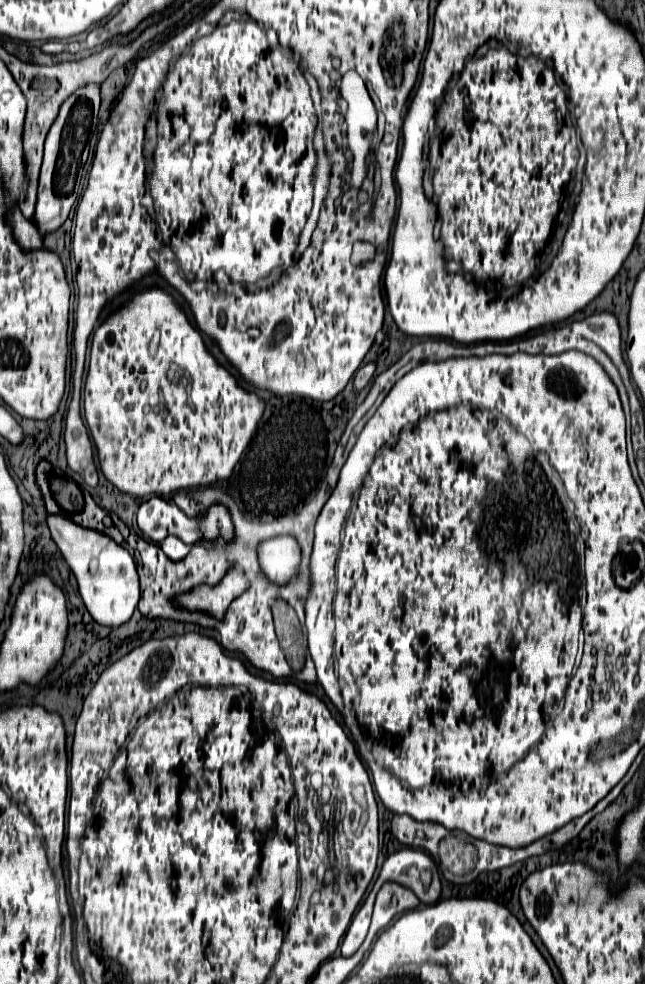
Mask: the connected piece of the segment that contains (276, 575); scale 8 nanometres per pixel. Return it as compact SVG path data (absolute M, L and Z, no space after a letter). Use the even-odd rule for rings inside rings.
M292 536L272 538L258 548L260 566L276 584L288 582L300 564L300 546Z

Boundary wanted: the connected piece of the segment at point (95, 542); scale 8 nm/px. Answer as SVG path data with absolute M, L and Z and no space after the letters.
M48 514L46 524L50 528L50 534L62 552L64 560L68 562L70 570L74 572L78 580L80 596L90 612L90 616L104 626L116 628L130 620L132 612L136 610L136 604L140 600L140 588L138 588L138 574L134 558L124 550L124 546L112 542L106 534L100 534L98 530L88 530L84 526L76 526L70 518L64 518L64 514Z

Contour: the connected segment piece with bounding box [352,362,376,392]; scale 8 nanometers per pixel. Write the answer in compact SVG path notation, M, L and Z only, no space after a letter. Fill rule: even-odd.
M366 364L366 366L362 366L356 374L354 374L354 378L352 378L352 384L354 384L354 392L360 392L364 386L368 386L368 382L370 382L370 378L372 378L372 374L374 374L374 370L376 370L376 364Z

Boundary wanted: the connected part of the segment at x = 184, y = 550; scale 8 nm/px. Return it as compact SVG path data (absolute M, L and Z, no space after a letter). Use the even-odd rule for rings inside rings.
M168 536L160 548L164 550L164 554L170 558L170 560L182 560L188 552L190 552L190 546L186 546L184 542L180 542L180 538L176 536Z

